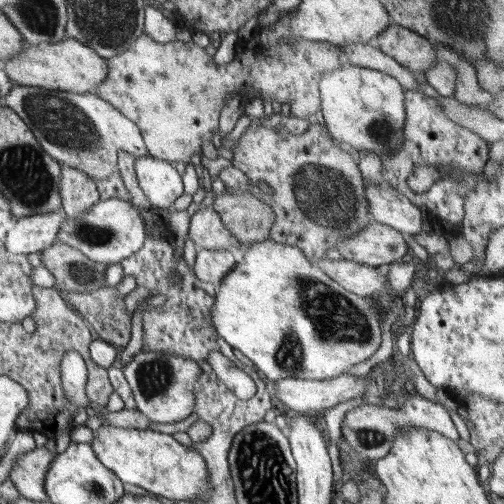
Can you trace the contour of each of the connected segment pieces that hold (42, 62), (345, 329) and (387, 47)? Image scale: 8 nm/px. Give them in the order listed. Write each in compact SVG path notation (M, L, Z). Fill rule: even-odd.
M76 39L60 42L30 44L23 43L20 55L4 61L7 75L16 85L38 86L48 90L69 90L78 94L96 93L96 86L106 80L108 66L106 59L100 58L96 50L90 50Z
M267 238L262 242L253 242L242 247L245 255L243 259L236 263L236 266L223 278L223 281L218 286L217 294L215 295L215 303L211 306L211 324L215 326L220 337L223 338L224 344L230 345L233 349L240 350L244 356L247 356L255 366L270 379L280 380L281 378L295 377L304 380L326 380L346 374L352 366L366 362L372 354L376 354L376 350L382 344L382 319L381 312L377 307L378 299L361 297L343 286L340 286L334 279L331 279L316 263L308 260L302 249L298 246L284 244L282 242L272 242L272 239Z
M394 22L379 34L378 42L382 53L411 72L426 72L438 62L431 41Z

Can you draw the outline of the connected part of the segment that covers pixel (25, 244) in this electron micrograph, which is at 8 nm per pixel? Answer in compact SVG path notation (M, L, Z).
M60 209L46 214L18 217L7 231L5 240L9 253L28 255L52 246L67 215Z

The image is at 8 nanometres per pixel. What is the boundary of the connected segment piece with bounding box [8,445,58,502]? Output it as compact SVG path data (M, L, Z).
M47 445L31 450L16 459L8 478L24 498L34 502L49 500L44 479L46 471L50 469L50 463L56 459L57 454L56 449Z

